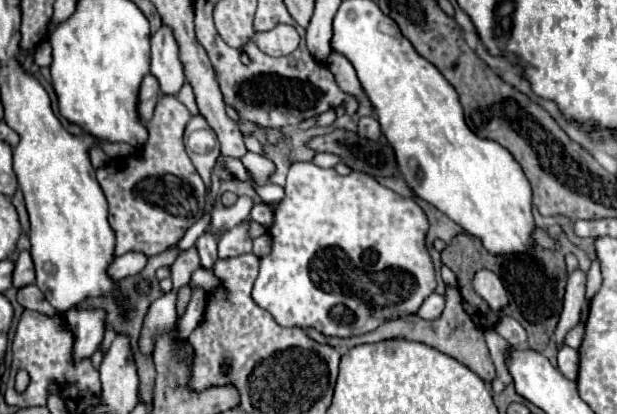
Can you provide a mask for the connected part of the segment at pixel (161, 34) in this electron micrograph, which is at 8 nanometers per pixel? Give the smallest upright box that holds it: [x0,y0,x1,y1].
[151,26,185,96]

